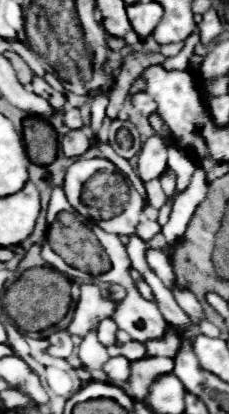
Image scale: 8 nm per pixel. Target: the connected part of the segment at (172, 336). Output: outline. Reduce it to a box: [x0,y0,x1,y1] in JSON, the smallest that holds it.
[144,324,184,358]

